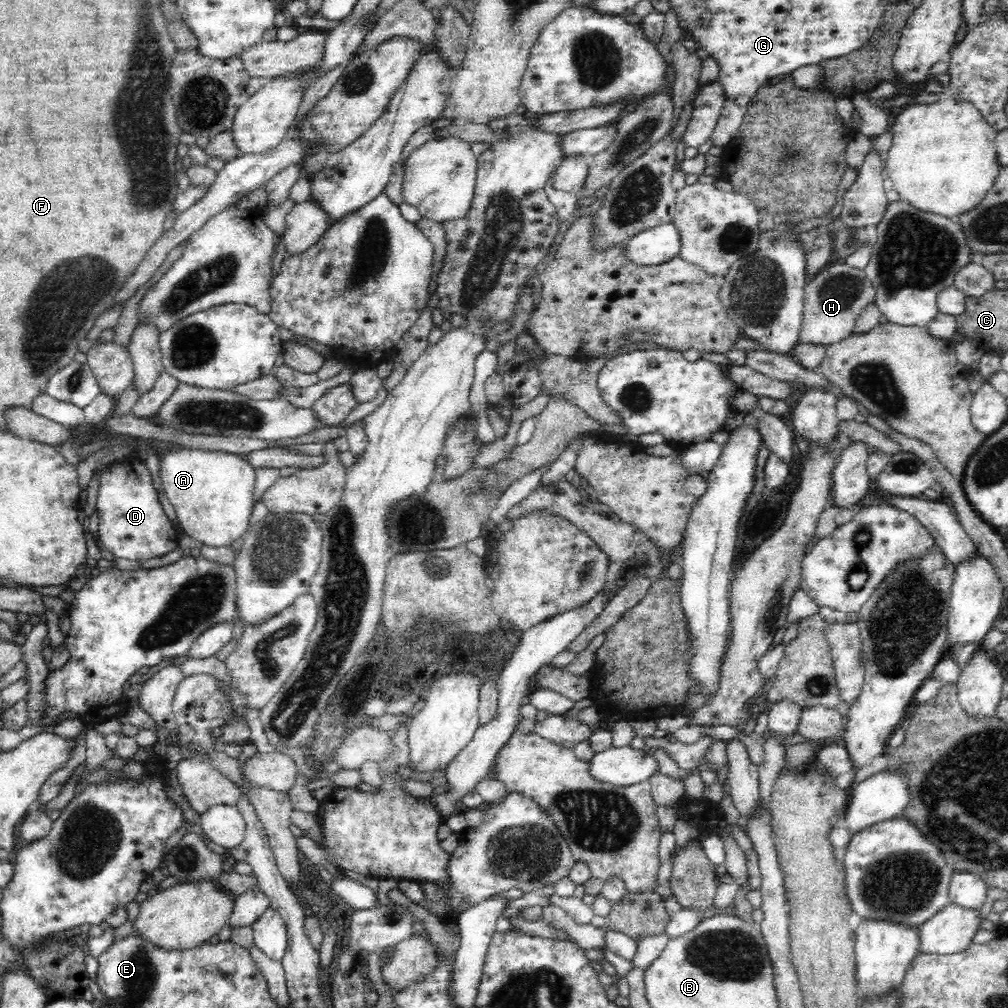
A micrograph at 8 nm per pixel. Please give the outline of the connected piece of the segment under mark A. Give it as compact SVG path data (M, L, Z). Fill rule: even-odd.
M188 448L160 457L163 493L172 504L178 527L202 546L230 548L249 531L254 504L255 468L242 456L224 452L192 452Z

